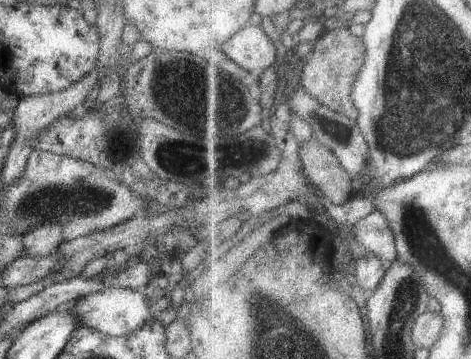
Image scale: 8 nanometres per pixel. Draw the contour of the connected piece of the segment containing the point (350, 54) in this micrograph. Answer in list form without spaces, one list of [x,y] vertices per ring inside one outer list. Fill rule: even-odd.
[[[341,28],[330,31],[330,33],[326,32],[316,40],[316,43],[316,49],[304,59],[302,85],[324,105],[328,105],[340,113],[352,109],[352,111],[358,112],[359,119],[360,111],[353,99],[353,94],[355,84],[367,63],[367,46],[364,36],[357,37],[352,35],[349,28]]]

